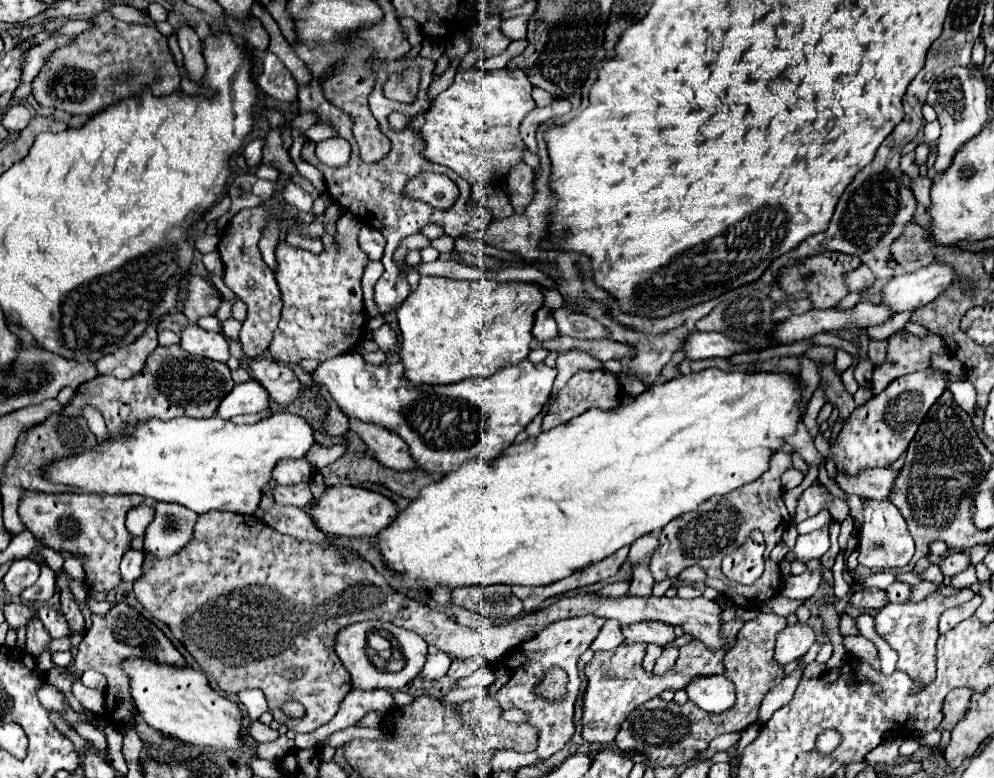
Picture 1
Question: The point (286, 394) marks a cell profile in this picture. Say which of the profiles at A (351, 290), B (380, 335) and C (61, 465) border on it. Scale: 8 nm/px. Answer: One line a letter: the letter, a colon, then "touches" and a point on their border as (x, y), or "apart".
A: touches (277, 360)
B: apart
C: touches (262, 387)

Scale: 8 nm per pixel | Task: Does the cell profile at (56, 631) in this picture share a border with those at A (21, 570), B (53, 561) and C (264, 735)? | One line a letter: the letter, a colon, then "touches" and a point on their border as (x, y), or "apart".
A: apart
B: apart
C: apart

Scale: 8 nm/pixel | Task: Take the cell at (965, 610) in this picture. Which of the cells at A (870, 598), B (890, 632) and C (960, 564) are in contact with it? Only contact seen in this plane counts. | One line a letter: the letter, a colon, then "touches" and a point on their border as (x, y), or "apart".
A: apart
B: touches (948, 609)
C: apart

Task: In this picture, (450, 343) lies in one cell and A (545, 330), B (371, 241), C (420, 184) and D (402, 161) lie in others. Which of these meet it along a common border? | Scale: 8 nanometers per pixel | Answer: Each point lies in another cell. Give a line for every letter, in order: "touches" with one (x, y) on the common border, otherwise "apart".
A: touches (533, 321)
B: apart
C: apart
D: touches (403, 300)

